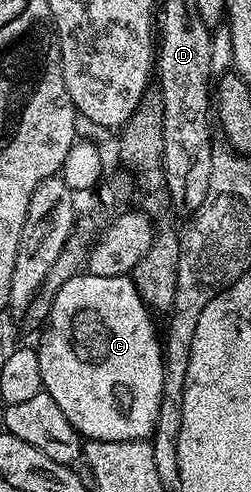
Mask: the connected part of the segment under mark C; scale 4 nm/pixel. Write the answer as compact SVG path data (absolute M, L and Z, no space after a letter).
M90 273L74 275L69 281L57 289L57 297L53 297L51 312L45 326L42 328L43 340L37 343L39 352L39 364L41 365L41 377L43 378L43 390L57 401L61 413L69 417L73 429L77 429L84 440L90 441L137 441L138 439L150 440L155 434L157 425L157 409L161 409L161 385L163 384L163 344L161 335L155 332L153 313L137 293L135 283L130 275L118 275L117 277L97 277Z

